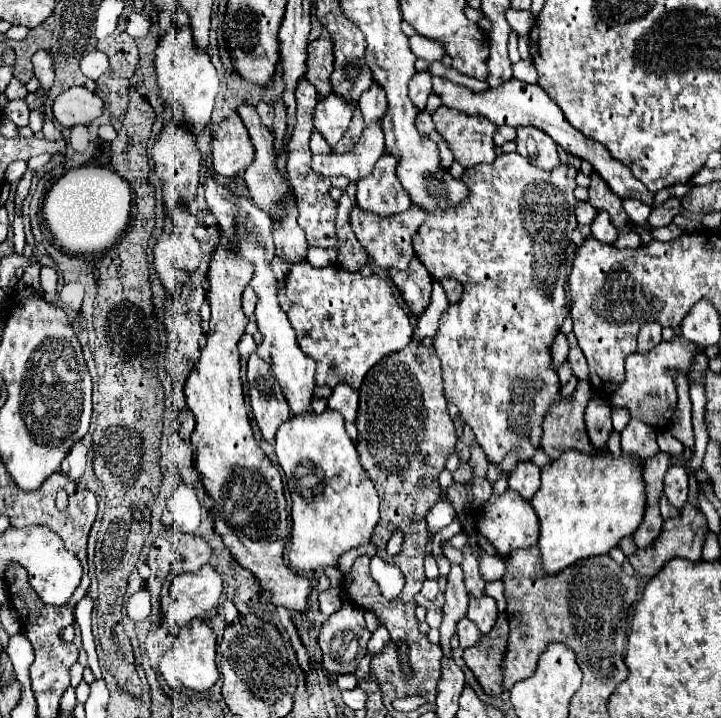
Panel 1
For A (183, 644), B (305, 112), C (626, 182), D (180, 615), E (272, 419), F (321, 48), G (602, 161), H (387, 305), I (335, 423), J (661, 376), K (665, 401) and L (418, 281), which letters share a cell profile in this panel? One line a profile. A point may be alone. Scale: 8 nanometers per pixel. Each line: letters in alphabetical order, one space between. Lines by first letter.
A
B
C G
D
E
F
H
I
J K
L

